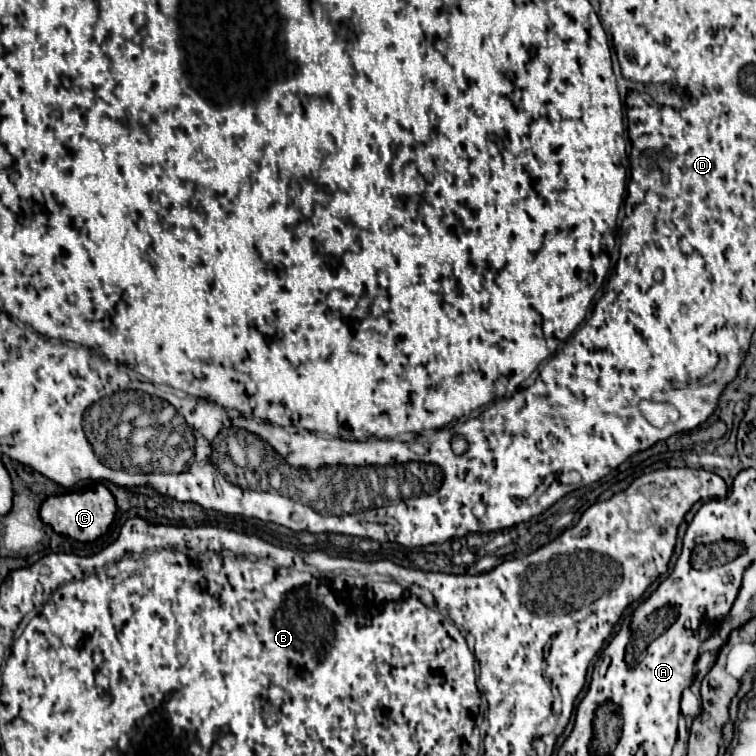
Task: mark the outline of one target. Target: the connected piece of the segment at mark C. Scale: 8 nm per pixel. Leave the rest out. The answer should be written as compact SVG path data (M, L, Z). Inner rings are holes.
M96 484L88 490L74 490L68 494L50 496L50 498L46 498L46 502L40 508L40 518L48 526L52 526L54 532L70 536L80 542L92 542L98 536L102 536L108 530L108 526L112 524L114 514L116 514L116 500L104 484Z

